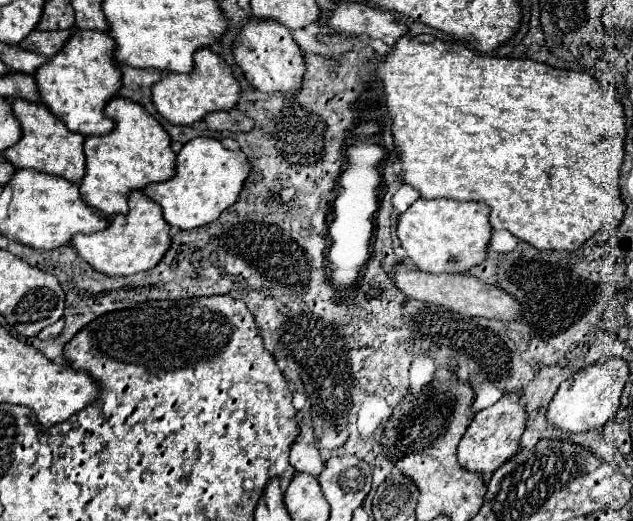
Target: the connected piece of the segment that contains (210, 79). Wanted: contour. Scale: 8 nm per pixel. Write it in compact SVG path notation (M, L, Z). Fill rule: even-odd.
M199 49L195 53L195 71L189 75L165 73L163 79L153 87L155 109L173 125L193 125L213 111L233 111L241 97L241 85L233 77L233 69L223 57L215 55L211 49Z

